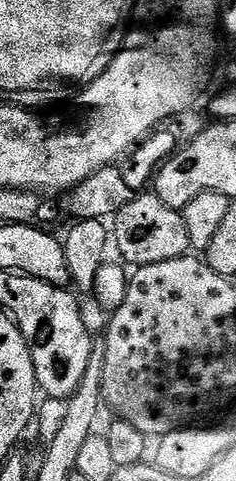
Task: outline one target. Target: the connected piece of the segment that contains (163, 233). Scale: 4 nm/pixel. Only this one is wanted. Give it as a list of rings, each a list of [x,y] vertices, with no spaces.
[[[153,191],[140,192],[132,201],[125,203],[113,218],[113,245],[131,264],[131,267],[163,263],[169,259],[188,256],[191,249],[189,231],[185,227],[182,212],[173,207],[165,207]]]

